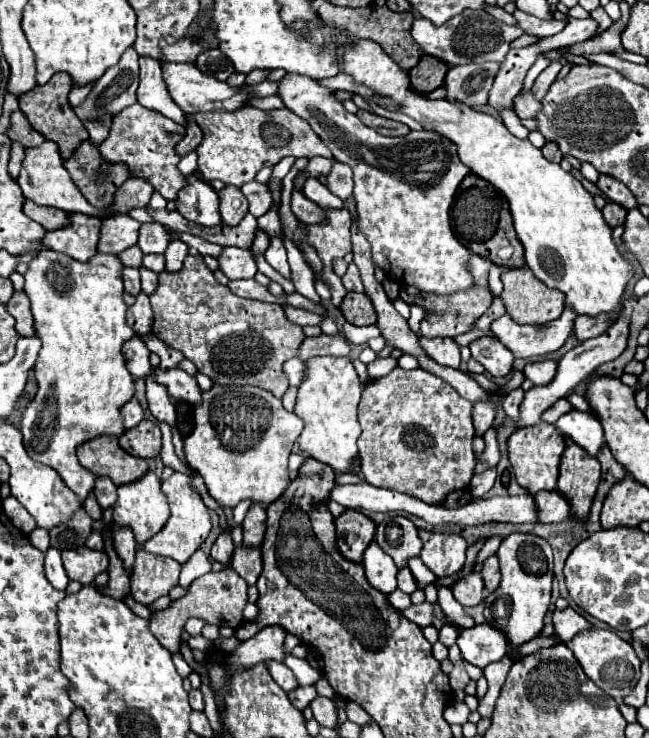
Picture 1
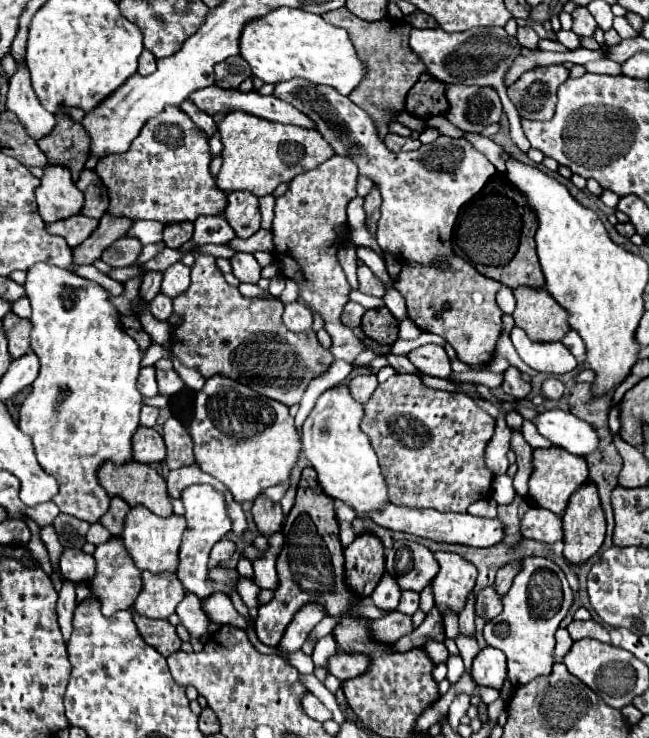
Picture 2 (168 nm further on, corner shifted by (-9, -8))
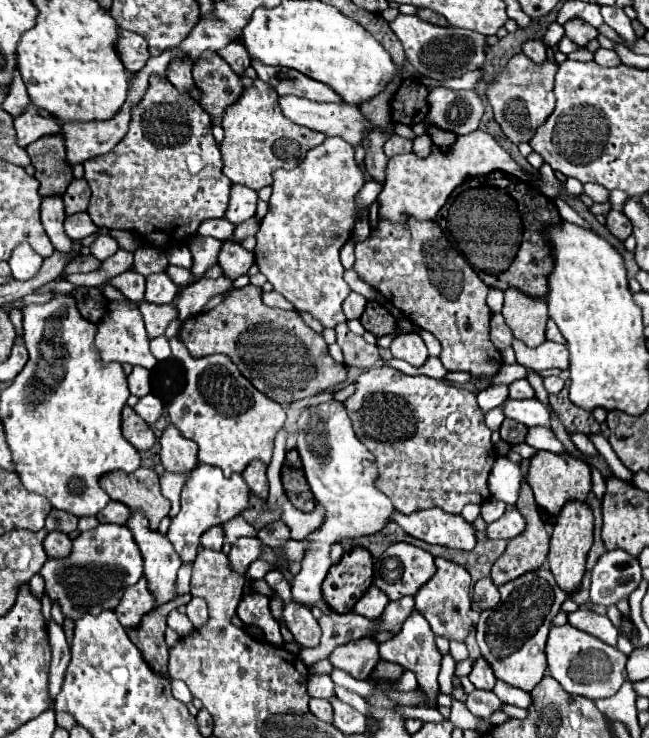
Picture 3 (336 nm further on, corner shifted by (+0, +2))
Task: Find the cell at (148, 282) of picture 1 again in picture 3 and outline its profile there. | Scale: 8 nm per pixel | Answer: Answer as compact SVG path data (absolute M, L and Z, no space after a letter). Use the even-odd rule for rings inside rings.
M142 300L138 304L138 308L142 312L142 318L144 318L144 324L146 324L150 338L162 336L168 322L172 318L176 318L176 314L178 314L174 304L146 304L146 300Z

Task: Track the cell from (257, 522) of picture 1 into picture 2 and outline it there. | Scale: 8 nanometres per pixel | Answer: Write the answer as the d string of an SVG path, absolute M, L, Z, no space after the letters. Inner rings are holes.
M259 494L255 498L255 504L251 508L251 514L253 514L253 520L255 520L259 532L263 536L267 536L267 538L281 528L281 522L285 518L283 512L281 512L281 504L279 502L273 502L265 494Z

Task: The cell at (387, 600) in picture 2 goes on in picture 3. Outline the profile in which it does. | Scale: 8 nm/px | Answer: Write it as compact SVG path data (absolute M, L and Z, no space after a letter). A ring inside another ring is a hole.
M374 584L368 588L368 592L362 596L362 600L358 600L358 604L354 606L356 614L362 614L366 618L378 618L386 604L388 604L388 596L386 592L378 592L378 588L374 588Z

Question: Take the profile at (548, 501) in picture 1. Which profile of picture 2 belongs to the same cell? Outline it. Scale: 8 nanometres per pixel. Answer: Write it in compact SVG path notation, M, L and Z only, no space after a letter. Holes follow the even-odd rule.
M529 508L521 518L521 536L543 544L555 544L563 538L561 518L545 508Z

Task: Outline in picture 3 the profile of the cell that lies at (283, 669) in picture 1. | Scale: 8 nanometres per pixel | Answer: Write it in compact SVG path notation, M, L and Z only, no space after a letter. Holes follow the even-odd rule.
M310 698L310 712L324 720L324 722L332 722L332 706L328 700L320 700L320 698Z

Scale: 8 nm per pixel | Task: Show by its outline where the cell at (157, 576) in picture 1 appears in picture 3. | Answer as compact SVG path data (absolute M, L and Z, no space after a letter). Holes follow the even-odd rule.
M142 576L138 584L126 588L126 592L116 608L116 616L118 616L122 626L130 628L130 626L136 626L140 622L140 618L146 612L150 612L154 606L156 606L154 594L148 590L146 578Z

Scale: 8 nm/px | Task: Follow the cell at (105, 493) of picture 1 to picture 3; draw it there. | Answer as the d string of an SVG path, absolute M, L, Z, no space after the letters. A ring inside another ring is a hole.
M110 500L110 502L106 504L106 508L104 508L102 512L98 512L96 518L100 520L100 524L106 524L106 522L112 522L112 524L126 524L128 516L130 516L130 510L126 508L126 504Z

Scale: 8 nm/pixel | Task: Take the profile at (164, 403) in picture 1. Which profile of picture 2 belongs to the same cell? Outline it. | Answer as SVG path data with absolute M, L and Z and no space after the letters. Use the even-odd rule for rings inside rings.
M169 418L165 422L163 438L165 438L165 446L167 446L167 466L171 470L195 464L191 436L187 434L185 426L177 418Z

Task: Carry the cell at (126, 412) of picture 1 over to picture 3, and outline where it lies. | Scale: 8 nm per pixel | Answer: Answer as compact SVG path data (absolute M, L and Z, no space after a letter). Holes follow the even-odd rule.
M148 394L148 396L144 396L144 398L138 400L138 404L134 406L134 410L136 410L136 414L138 414L140 418L144 418L146 424L154 424L154 422L158 420L158 416L162 414L164 406L162 406L160 398Z

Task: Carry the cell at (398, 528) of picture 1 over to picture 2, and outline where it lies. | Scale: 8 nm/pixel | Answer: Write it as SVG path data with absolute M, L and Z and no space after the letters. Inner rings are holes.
M397 540L385 552L385 570L393 576L401 590L421 592L439 572L439 564L431 550L411 540Z

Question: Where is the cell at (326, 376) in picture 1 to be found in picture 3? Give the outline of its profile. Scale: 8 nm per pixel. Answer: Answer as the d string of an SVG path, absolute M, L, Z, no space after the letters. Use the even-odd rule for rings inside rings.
M334 402L304 408L298 418L296 450L300 454L304 474L316 502L326 508L326 520L306 538L306 556L302 560L302 570L294 576L292 598L302 606L316 606L322 600L322 582L332 566L332 562L328 560L330 546L334 542L340 542L342 538L358 538L382 530L394 506L390 498L386 498L374 486L378 472L376 468L366 468L366 462L372 462L374 456L356 438L352 420L348 418L344 404Z

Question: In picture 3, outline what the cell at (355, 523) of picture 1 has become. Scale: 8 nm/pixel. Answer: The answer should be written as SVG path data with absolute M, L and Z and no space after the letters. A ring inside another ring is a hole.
M354 546L330 568L322 584L322 594L332 610L350 612L370 584L372 554L362 546Z

